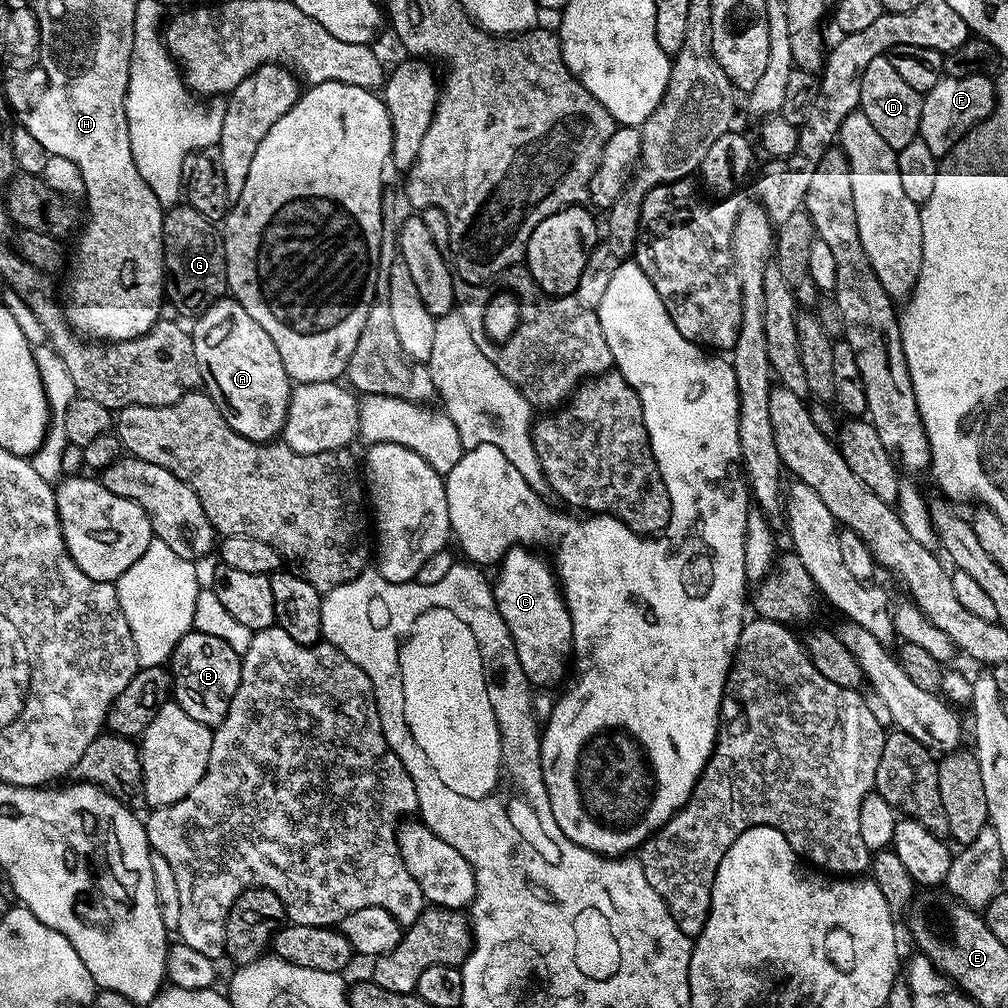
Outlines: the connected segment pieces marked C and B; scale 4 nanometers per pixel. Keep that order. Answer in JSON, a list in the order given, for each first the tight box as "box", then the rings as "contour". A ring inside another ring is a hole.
[{"box":[492,546,573,689],"contour":[[[524,546],[511,548],[498,566],[501,572],[492,589],[497,610],[510,630],[523,673],[529,684],[540,689],[556,685],[563,678],[567,666],[569,669],[573,653],[573,624],[559,579],[549,561],[538,555]]]},{"box":[170,631,241,726],"contour":[[[188,631],[170,657],[174,703],[182,706],[190,718],[209,726],[219,726],[230,710],[230,702],[240,685],[241,653],[230,650],[222,638]]]}]

